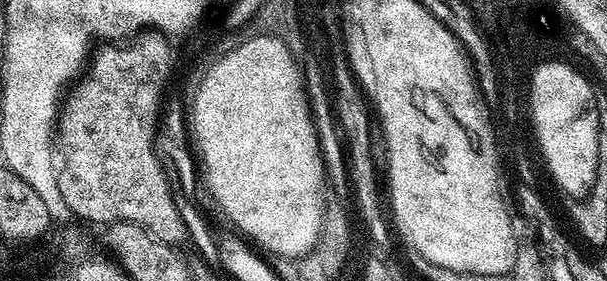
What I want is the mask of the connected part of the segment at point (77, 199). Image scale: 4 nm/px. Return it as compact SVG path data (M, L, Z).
M155 36L143 38L135 46L126 51L103 51L95 63L92 80L83 83L79 90L71 87L66 92L57 115L57 134L53 139L57 152L57 189L61 189L61 197L65 197L65 205L69 205L76 220L84 220L91 225L136 223L167 246L187 243L186 223L174 204L172 184L167 184L164 164L150 142L156 99L159 98L160 84L167 75L167 46Z

